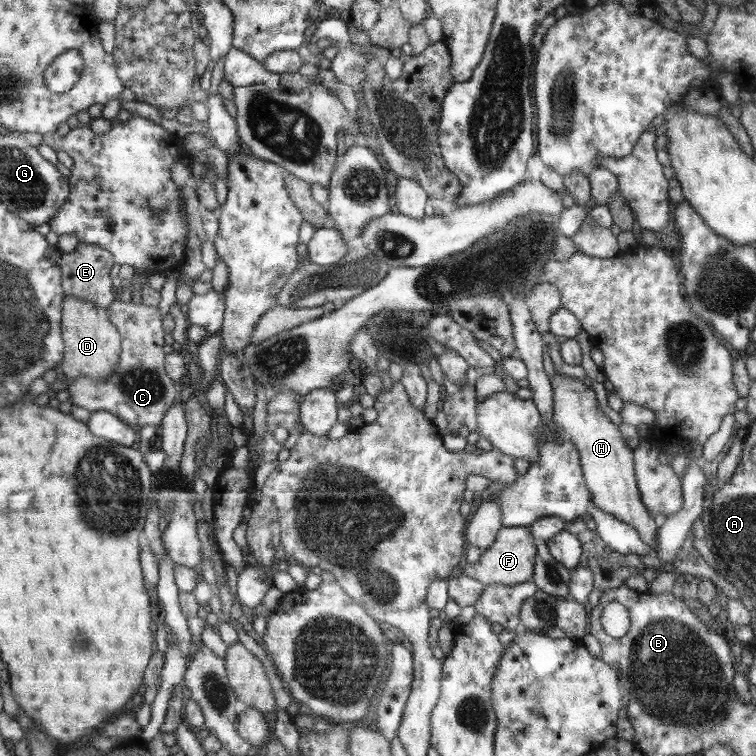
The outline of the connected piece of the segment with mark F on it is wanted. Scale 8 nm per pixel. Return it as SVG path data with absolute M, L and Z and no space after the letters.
M503 526L498 531L494 544L480 556L480 560L463 568L464 575L478 580L484 585L517 585L532 580L534 560L536 558L536 543L528 527Z

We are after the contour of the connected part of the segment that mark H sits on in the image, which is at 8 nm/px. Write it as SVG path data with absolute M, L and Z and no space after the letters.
M555 371L551 384L554 424L560 426L563 437L572 441L578 449L584 480L587 481L587 487L591 491L592 501L604 512L632 525L634 530L638 530L640 538L655 550L658 544L656 532L659 527L652 519L651 511L644 504L642 493L638 492L639 486L636 486L636 478L634 478L635 462L632 462L635 458L632 458L630 446L624 444L618 426L614 426L604 412L598 412L596 394L587 380L562 376Z

